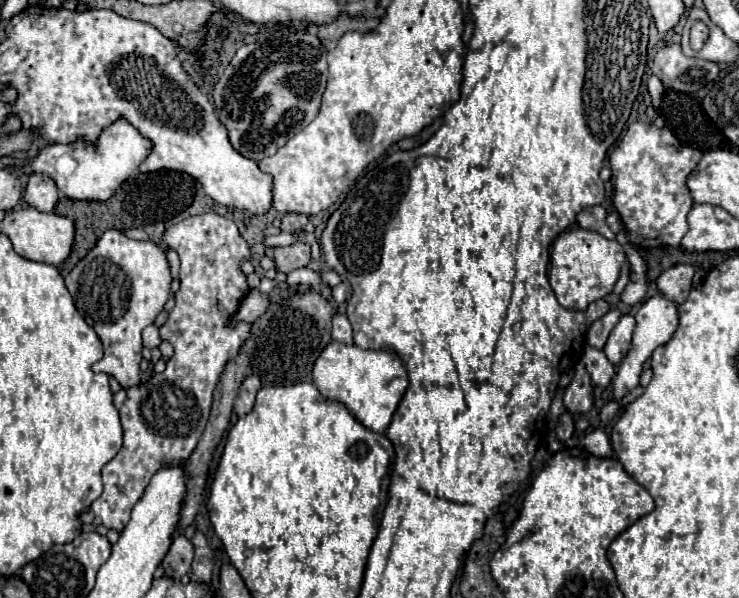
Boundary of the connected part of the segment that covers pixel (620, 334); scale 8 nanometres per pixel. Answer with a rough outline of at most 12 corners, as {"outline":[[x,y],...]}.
{"outline":[[622,316],[612,328],[604,354],[618,366],[630,352],[636,320]]}

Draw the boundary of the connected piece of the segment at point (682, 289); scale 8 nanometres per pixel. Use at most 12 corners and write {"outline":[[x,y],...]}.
{"outline":[[678,264],[660,274],[658,292],[674,304],[690,294],[694,266]]}

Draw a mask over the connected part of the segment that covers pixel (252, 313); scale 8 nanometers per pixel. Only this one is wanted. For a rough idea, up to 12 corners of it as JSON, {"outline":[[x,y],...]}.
{"outline":[[256,288],[244,296],[234,319],[252,323],[268,310],[270,296]]}

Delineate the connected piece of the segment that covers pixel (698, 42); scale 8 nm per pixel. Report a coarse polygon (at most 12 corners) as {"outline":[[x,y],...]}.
{"outline":[[702,22],[692,26],[692,48],[702,48],[708,28]]}

